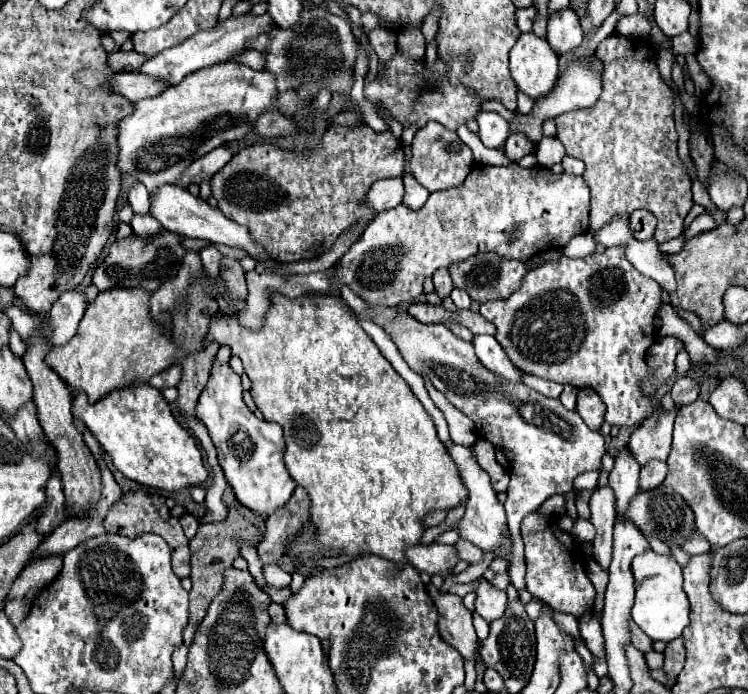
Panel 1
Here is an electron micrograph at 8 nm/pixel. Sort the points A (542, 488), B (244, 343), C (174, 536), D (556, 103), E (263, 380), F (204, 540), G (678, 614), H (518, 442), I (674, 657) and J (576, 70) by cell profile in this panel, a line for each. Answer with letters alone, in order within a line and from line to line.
A H
B E
C
D J
F
G
I

